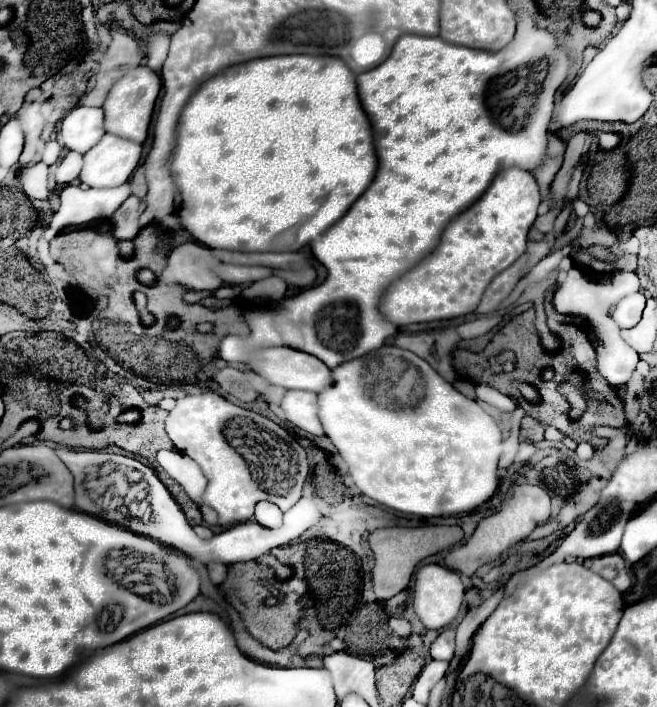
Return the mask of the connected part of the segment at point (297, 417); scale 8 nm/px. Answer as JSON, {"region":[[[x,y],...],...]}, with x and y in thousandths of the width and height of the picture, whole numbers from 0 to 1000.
{"region":[[[438,552],[426,569],[426,577],[435,586],[435,594],[457,608],[466,608],[478,617],[493,617],[490,600],[484,594],[484,560],[466,552]]]}

